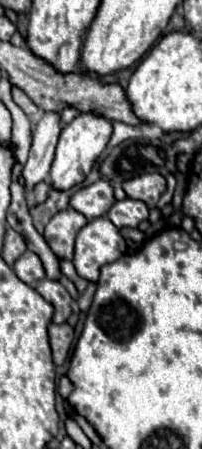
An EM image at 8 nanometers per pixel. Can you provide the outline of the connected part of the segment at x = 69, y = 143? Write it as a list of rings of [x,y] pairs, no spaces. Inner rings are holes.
[[[93,111],[81,113],[71,123],[67,123],[61,131],[57,151],[55,151],[55,161],[51,167],[53,187],[63,191],[63,189],[69,189],[69,187],[81,183],[87,177],[87,173],[91,171],[95,159],[103,153],[105,145],[109,143],[111,133],[113,133],[113,123],[109,119],[105,119],[103,115],[95,115]]]

